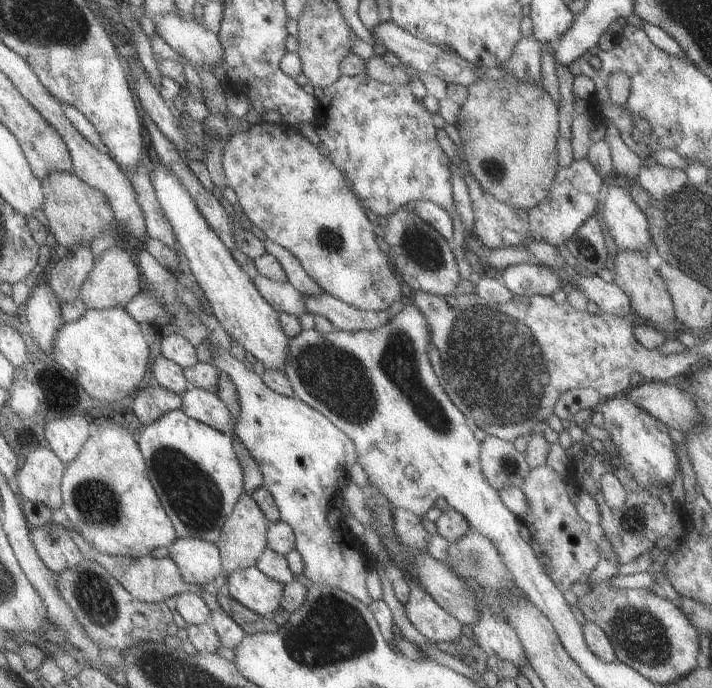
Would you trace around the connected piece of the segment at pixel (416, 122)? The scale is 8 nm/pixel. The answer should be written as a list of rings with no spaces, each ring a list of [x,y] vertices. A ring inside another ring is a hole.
[[[341,75],[338,80],[324,88],[322,100],[318,101],[317,114],[313,126],[326,146],[335,168],[350,182],[352,193],[374,214],[386,217],[400,210],[402,206],[418,201],[434,202],[454,217],[455,204],[450,186],[450,158],[438,144],[438,130],[434,126],[430,112],[422,101],[417,100],[410,87],[380,83],[370,76]]]

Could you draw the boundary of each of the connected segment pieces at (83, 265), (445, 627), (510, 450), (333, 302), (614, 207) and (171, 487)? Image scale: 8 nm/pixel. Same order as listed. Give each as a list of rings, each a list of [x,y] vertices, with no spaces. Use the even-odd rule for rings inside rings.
[[[88,244],[74,246],[65,258],[58,260],[53,267],[47,269],[48,286],[54,292],[56,300],[64,304],[72,304],[80,296],[80,288],[92,272],[94,254]]]
[[[405,578],[405,580],[410,586],[409,598],[405,603],[406,614],[414,628],[416,628],[428,641],[433,641],[434,643],[443,641],[450,642],[450,640],[458,638],[458,636],[462,634],[460,622],[438,606],[438,604],[430,598],[430,594],[426,594],[426,590],[422,590],[420,584],[416,584],[414,580],[408,580],[408,578]]]
[[[487,435],[481,442],[480,467],[496,492],[506,486],[520,487],[530,471],[524,454],[518,452],[512,441],[493,435]]]
[[[327,293],[314,296],[314,298],[304,296],[304,308],[306,308],[306,313],[326,316],[338,328],[338,331],[376,330],[392,318],[387,309],[372,311],[355,308]]]
[[[610,186],[605,195],[602,218],[618,251],[648,254],[652,240],[648,220],[642,210],[624,188]]]
[[[176,409],[136,435],[150,483],[168,514],[177,538],[196,538],[216,543],[222,526],[244,493],[243,471],[238,463],[232,434],[228,435],[193,420]]]

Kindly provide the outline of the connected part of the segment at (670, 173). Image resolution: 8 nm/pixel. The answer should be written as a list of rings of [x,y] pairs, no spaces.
[[[662,164],[655,166],[640,166],[636,174],[636,182],[656,200],[662,200],[670,194],[676,194],[686,184],[686,174],[680,168],[668,168]]]

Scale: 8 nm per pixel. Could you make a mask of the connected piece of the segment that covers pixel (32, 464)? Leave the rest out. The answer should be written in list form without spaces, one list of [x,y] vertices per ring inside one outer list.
[[[48,447],[32,450],[16,472],[20,496],[51,510],[60,509],[63,502],[60,484],[66,466]]]

